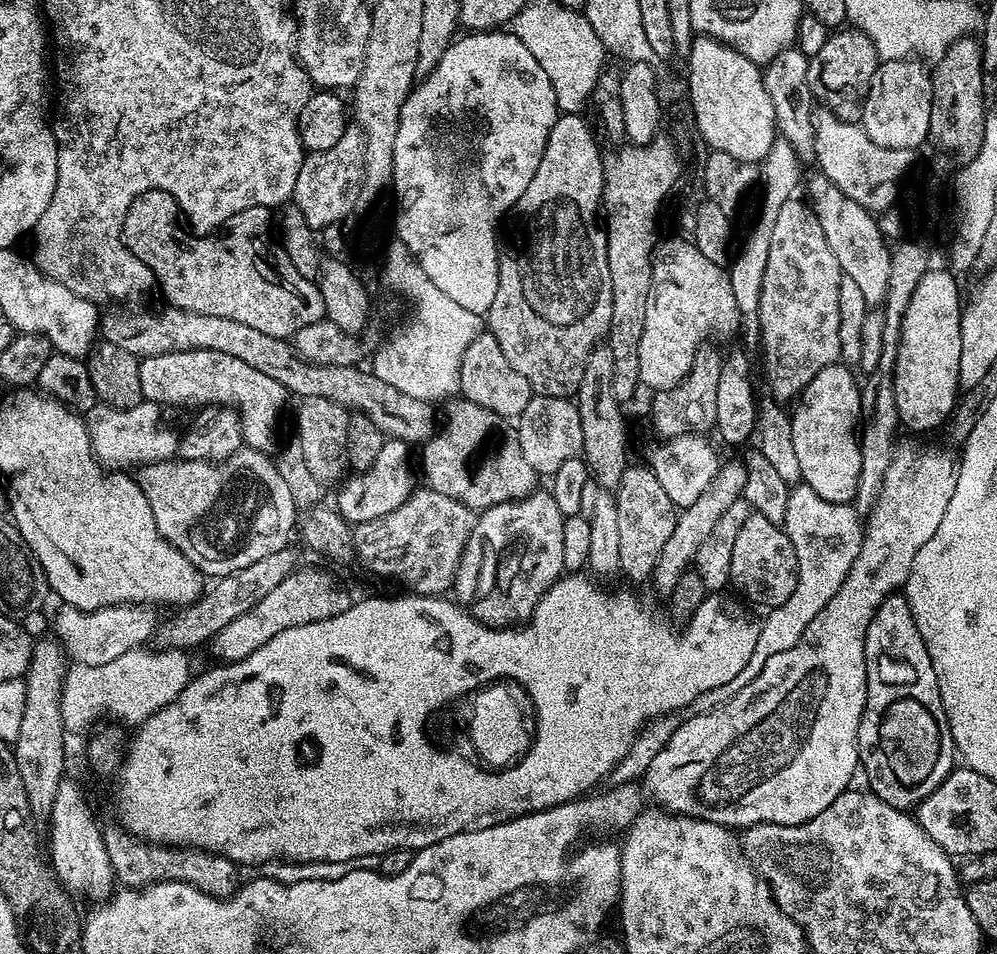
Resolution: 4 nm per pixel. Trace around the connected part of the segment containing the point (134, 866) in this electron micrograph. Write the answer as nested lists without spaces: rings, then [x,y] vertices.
[[[130,834],[120,836],[105,835],[104,845],[110,854],[112,871],[121,885],[132,890],[140,890],[153,882],[179,880],[182,884],[194,886],[203,892],[205,897],[227,900],[241,887],[241,869],[225,856],[217,856],[215,852],[202,852],[195,848],[174,848],[171,846],[149,846]]]

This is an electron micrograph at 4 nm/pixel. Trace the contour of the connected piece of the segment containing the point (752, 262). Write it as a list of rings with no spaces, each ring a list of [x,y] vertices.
[[[778,136],[774,143],[771,144],[771,148],[765,156],[764,161],[761,163],[761,177],[762,185],[764,184],[764,196],[762,198],[762,210],[760,212],[760,218],[751,232],[748,241],[744,244],[744,249],[740,252],[740,257],[733,259],[730,264],[730,271],[728,272],[728,277],[730,282],[734,286],[734,298],[738,302],[740,314],[742,317],[742,333],[744,332],[744,340],[748,344],[755,345],[760,339],[760,290],[762,284],[762,274],[766,270],[766,254],[770,250],[770,241],[768,241],[768,236],[771,236],[774,230],[775,219],[778,218],[778,212],[785,203],[785,201],[791,199],[793,196],[789,194],[788,190],[792,187],[792,184],[800,184],[794,176],[802,176],[802,166],[800,166],[801,161],[799,156],[793,150],[784,137]]]

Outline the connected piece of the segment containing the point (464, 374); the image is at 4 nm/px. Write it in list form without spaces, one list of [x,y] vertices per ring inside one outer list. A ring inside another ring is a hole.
[[[484,330],[470,342],[470,346],[466,346],[466,354],[462,354],[459,395],[499,416],[518,418],[534,393],[526,378],[506,362],[506,354],[502,354],[502,346],[498,346],[492,333]]]

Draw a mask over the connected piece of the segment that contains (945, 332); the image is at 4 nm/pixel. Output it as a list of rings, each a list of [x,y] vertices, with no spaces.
[[[951,271],[925,273],[910,298],[901,322],[896,364],[893,366],[895,415],[908,428],[924,432],[953,415],[960,388],[962,358],[961,285]]]

